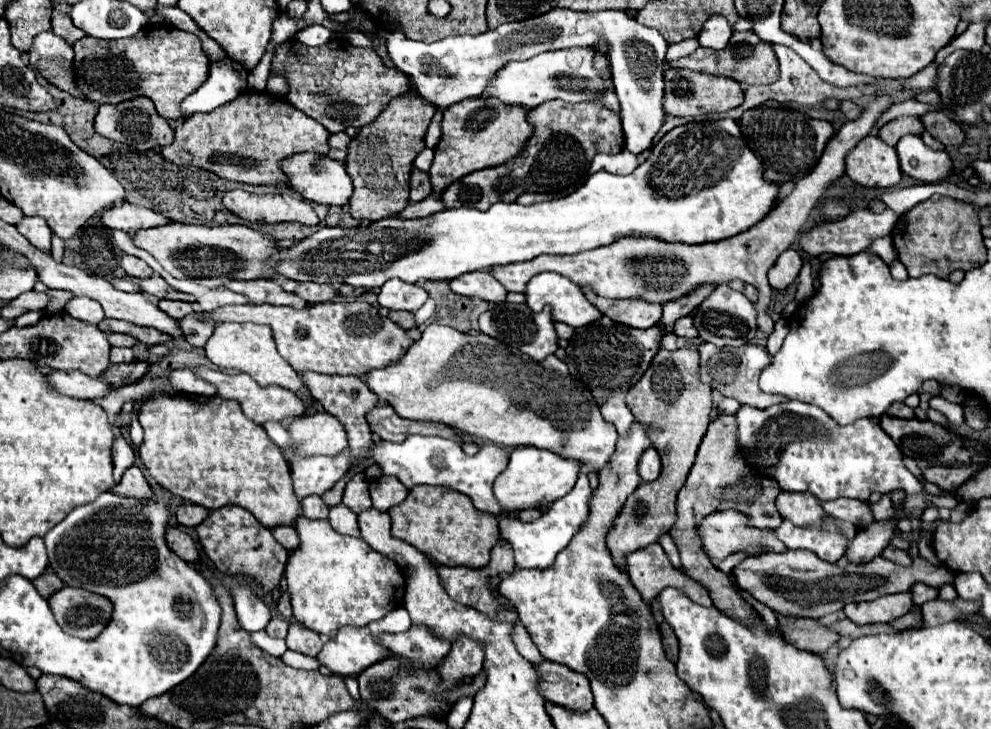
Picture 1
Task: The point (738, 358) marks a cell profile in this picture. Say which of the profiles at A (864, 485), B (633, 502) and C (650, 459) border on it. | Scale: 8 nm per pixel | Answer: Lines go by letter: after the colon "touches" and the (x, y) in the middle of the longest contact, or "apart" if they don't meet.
A: touches (762, 408)
B: touches (699, 374)
C: apart

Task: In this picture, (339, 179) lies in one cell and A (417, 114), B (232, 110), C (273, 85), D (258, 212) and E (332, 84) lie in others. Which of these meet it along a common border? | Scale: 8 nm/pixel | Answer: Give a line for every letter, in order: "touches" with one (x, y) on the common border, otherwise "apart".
A: touches (351, 181)
B: touches (297, 154)
C: apart
D: touches (301, 196)
E: apart

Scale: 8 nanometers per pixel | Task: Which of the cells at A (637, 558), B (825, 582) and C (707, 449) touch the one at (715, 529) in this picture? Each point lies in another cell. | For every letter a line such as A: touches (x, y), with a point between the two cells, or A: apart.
A: apart
B: touches (768, 552)
C: touches (724, 509)

